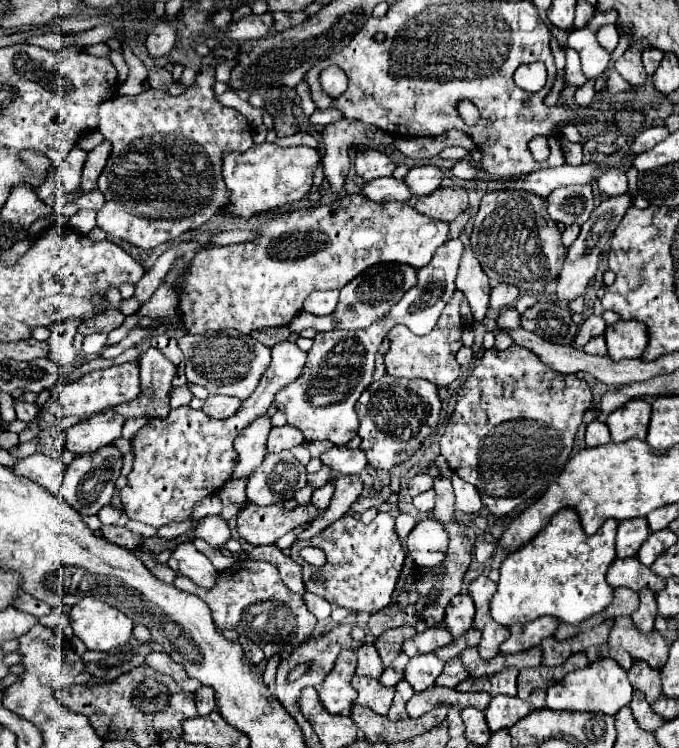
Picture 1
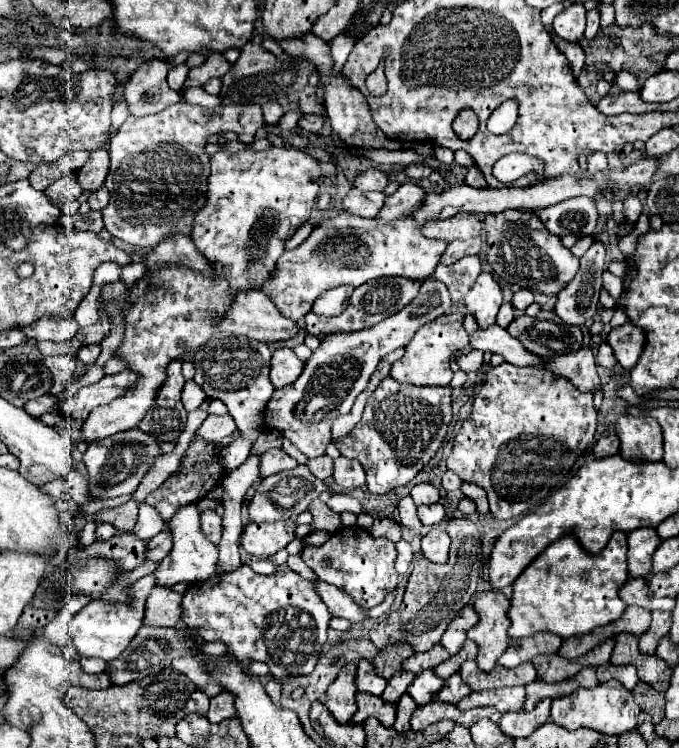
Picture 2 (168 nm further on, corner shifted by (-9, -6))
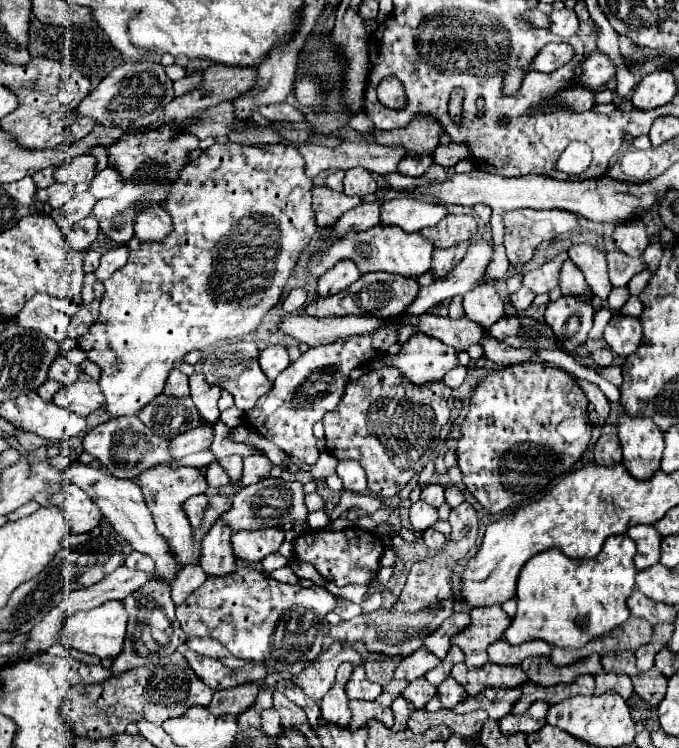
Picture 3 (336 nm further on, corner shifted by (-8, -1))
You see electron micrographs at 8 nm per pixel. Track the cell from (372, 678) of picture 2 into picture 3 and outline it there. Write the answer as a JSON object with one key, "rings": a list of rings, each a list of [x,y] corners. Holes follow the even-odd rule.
{"rings":[[[355,667],[355,669],[353,669],[353,675],[351,675],[349,683],[347,683],[347,691],[345,691],[345,693],[347,693],[349,699],[375,701],[375,699],[381,695],[381,691],[383,691],[383,689],[381,689],[379,685],[367,681],[363,667]]]}

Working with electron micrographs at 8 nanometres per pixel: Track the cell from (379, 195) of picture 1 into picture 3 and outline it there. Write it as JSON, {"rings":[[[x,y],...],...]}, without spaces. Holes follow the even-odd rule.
{"rings":[[[313,185],[313,211],[317,219],[317,227],[325,229],[333,221],[337,221],[345,211],[357,207],[361,197],[349,197],[343,193],[335,193],[323,185]]]}

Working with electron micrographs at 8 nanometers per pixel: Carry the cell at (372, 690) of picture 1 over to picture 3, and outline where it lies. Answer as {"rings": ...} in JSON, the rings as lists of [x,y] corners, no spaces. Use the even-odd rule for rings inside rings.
{"rings":[[[349,701],[349,709],[353,711],[353,717],[351,717],[351,723],[349,723],[351,731],[357,731],[357,729],[365,727],[365,723],[369,719],[377,719],[385,727],[393,725],[391,709],[389,707],[381,707],[375,701]]]}

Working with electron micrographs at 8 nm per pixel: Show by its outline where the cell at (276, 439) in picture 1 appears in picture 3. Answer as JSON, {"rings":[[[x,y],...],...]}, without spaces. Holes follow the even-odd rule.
{"rings":[[[251,455],[243,459],[243,473],[241,479],[237,483],[233,483],[233,487],[247,487],[253,483],[259,483],[261,479],[269,477],[273,463],[265,457],[265,455]]]}

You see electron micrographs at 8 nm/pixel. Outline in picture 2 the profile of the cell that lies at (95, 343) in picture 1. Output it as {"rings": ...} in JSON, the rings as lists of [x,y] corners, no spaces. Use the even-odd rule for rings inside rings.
{"rings":[[[98,344],[82,346],[80,352],[78,352],[78,358],[80,358],[84,364],[94,364],[98,356],[100,356],[100,346],[98,346]]]}

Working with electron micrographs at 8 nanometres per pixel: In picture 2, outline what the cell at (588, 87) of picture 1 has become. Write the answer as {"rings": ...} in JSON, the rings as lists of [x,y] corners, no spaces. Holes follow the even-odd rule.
{"rings":[[[623,70],[617,73],[612,85],[620,87],[623,91],[640,90],[638,79],[628,70]]]}

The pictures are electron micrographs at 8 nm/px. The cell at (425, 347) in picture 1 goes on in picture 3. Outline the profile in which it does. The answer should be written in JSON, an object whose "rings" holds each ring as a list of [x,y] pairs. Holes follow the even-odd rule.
{"rings":[[[417,333],[401,345],[401,351],[395,357],[383,355],[375,359],[375,367],[383,365],[395,365],[411,383],[423,385],[427,381],[441,381],[447,371],[459,365],[459,361],[453,347]]]}

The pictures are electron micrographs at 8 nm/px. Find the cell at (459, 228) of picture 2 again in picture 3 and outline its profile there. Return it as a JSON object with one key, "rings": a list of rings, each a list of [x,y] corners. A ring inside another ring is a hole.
{"rings":[[[447,215],[447,219],[441,219],[437,227],[425,227],[419,233],[433,241],[435,247],[455,247],[457,243],[469,241],[477,231],[477,223],[471,215]]]}

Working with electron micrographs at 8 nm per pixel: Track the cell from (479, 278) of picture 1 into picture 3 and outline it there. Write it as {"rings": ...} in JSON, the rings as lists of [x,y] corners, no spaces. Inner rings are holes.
{"rings":[[[481,283],[473,291],[469,291],[463,297],[463,309],[467,319],[485,329],[489,329],[505,315],[503,301],[491,283]]]}

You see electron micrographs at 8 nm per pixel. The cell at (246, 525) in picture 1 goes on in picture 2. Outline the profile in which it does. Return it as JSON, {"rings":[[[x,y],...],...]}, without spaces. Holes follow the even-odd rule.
{"rings":[[[250,522],[242,534],[242,548],[254,558],[268,558],[286,548],[296,538],[294,522],[254,524]]]}

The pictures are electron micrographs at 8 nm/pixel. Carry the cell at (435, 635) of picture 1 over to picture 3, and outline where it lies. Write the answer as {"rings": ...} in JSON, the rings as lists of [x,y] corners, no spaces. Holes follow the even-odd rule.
{"rings":[[[423,647],[417,649],[413,655],[401,659],[395,677],[397,679],[405,679],[405,681],[415,681],[419,677],[423,677],[429,669],[437,667],[441,661],[437,657],[433,657],[429,651],[425,651]]]}

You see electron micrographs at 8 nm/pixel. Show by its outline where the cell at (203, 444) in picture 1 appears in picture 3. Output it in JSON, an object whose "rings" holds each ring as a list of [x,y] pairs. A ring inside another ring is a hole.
{"rings":[[[269,345],[267,349],[261,351],[259,355],[259,365],[267,379],[275,379],[281,371],[287,369],[289,357],[287,357],[287,347],[285,345]]]}

